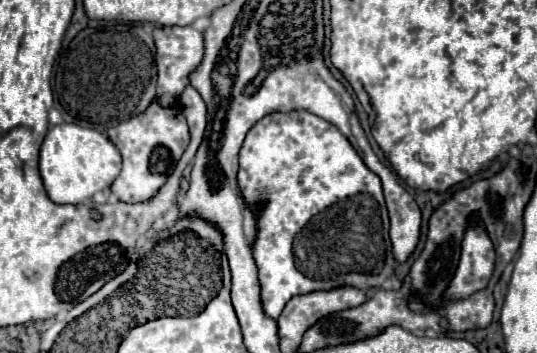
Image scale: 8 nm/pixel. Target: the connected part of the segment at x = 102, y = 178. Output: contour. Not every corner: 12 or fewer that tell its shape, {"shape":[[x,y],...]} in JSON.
{"shape":[[52,126],[40,148],[44,188],[80,204],[120,172],[98,130]]}

